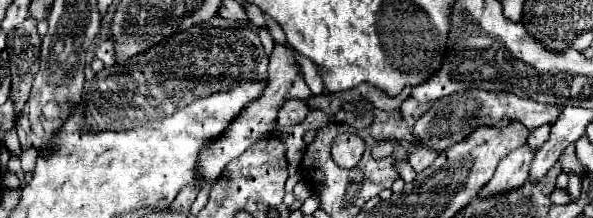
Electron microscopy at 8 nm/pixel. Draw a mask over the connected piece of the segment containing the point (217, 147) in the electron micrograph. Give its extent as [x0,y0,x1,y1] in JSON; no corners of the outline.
[201,44,311,180]

